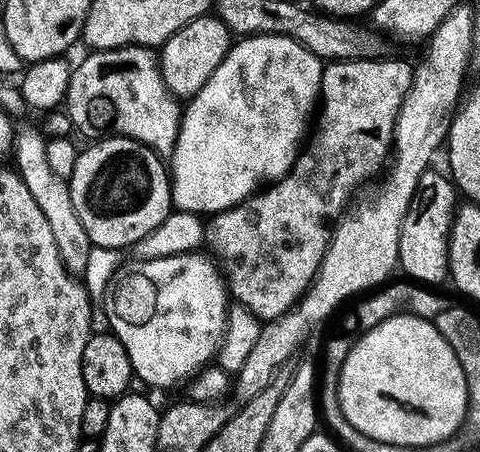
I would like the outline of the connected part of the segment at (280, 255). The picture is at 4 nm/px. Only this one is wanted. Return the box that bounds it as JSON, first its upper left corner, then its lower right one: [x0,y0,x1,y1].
[204,58,414,322]

